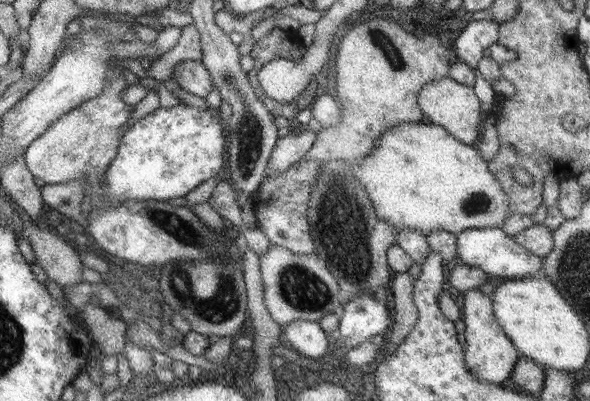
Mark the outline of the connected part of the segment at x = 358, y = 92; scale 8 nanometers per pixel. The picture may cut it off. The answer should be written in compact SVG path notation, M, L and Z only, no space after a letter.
M373 19L362 25L349 24L349 31L337 49L337 95L342 109L342 120L334 127L323 127L317 134L311 149L304 159L355 161L365 157L376 148L381 136L398 125L422 123L424 113L418 104L419 91L423 86L450 77L451 55L433 33L406 33L397 23L384 19Z

